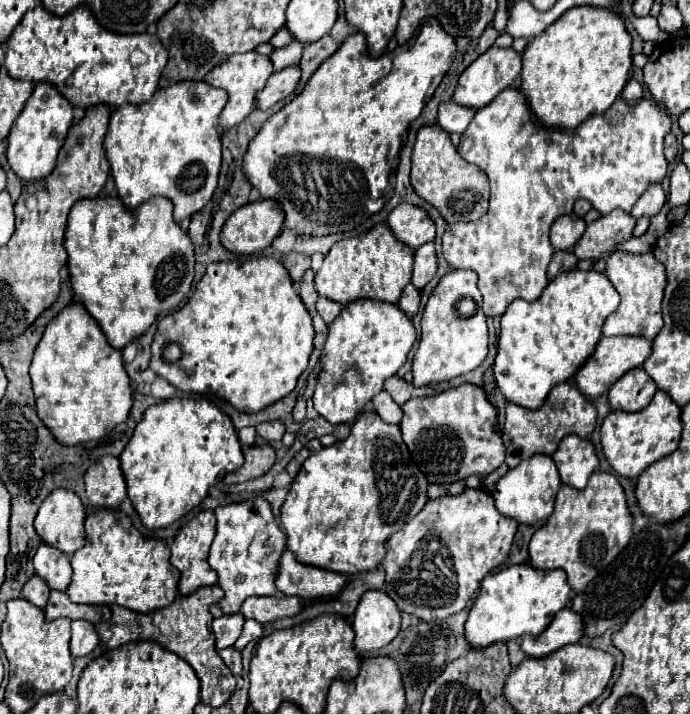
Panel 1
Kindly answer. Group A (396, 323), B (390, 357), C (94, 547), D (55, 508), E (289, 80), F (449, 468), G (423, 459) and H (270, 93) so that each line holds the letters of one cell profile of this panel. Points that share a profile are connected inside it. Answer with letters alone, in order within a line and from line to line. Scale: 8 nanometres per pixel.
A B
C
D
E H
F G

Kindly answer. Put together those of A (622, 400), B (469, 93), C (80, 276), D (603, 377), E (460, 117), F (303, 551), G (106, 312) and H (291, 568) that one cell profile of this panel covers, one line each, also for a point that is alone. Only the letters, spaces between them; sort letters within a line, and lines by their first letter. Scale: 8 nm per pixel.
A
B
C G
D
E
F
H

